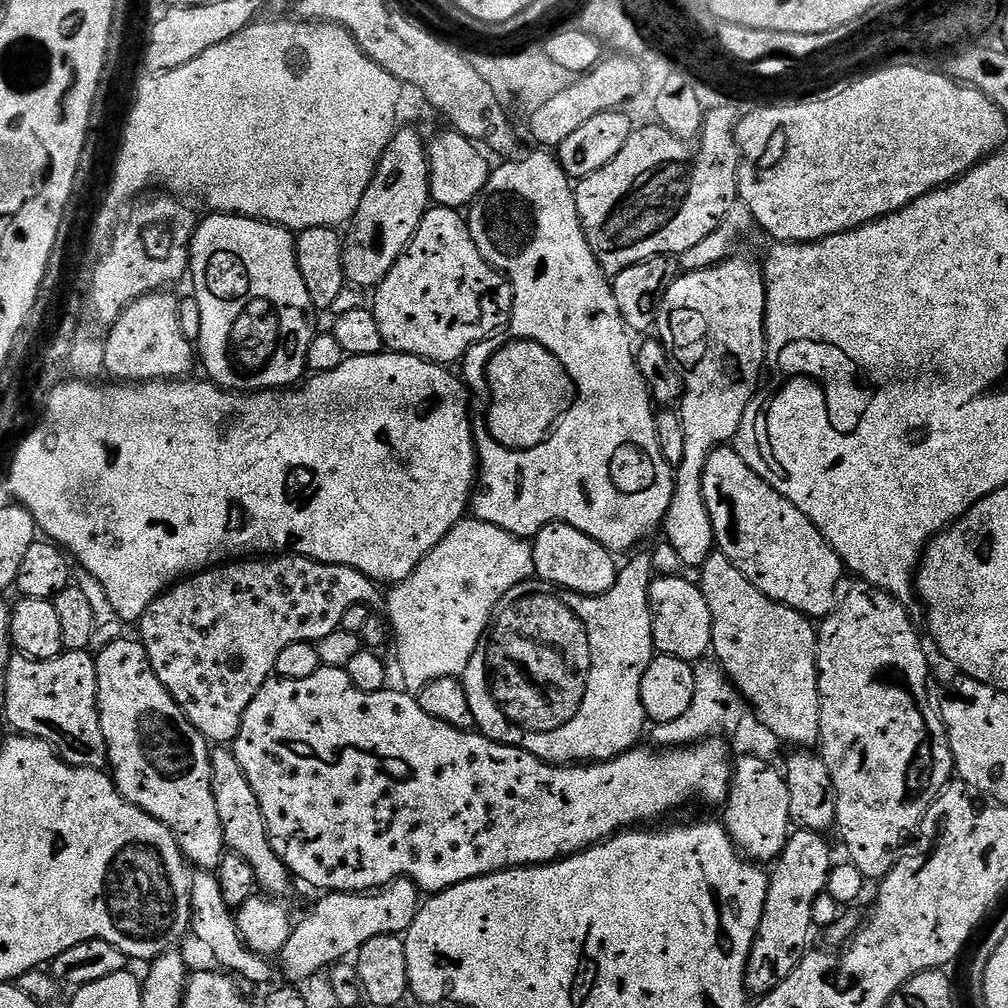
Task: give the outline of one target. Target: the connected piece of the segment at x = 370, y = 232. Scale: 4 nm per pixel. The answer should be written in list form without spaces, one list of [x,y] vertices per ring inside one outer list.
[[[412,128],[397,131],[378,162],[366,194],[362,194],[362,202],[358,202],[358,210],[346,228],[348,233],[343,233],[345,281],[360,288],[375,289],[414,238],[429,207],[425,137],[420,137]]]

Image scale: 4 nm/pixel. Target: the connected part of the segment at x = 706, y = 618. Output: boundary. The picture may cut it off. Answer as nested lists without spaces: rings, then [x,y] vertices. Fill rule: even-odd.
[[[684,574],[657,575],[648,591],[648,601],[652,611],[652,646],[661,656],[682,658],[689,662],[699,662],[712,652],[712,619],[710,606],[706,606],[706,598],[702,594],[699,583],[687,580]]]

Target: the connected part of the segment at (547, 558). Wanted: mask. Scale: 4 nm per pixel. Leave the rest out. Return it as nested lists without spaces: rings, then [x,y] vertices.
[[[554,522],[548,524],[531,541],[534,554],[534,573],[547,584],[556,584],[583,596],[601,596],[614,586],[618,571],[617,557],[607,552],[594,538],[574,530],[574,526]]]

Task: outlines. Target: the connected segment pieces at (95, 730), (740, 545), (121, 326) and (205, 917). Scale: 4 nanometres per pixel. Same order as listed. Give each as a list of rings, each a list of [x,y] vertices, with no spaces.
[[[67,650],[52,660],[30,660],[27,656],[13,655],[2,674],[4,680],[4,716],[8,724],[21,736],[45,740],[59,752],[60,757],[74,768],[108,768],[106,738],[102,734],[100,715],[96,705],[96,662],[87,651]]]
[[[725,446],[715,448],[706,462],[706,470],[702,478],[702,490],[706,498],[709,520],[713,526],[713,538],[715,547],[762,594],[766,594],[771,600],[777,600],[779,604],[790,606],[798,610],[803,616],[809,618],[823,618],[832,613],[832,609],[838,603],[838,592],[836,587],[840,584],[840,579],[846,576],[846,569],[840,555],[822,538],[820,531],[778,490],[774,490],[746,462],[736,453],[735,447]]]
[[[168,290],[149,292],[147,296],[140,296],[116,319],[115,324],[107,329],[108,336],[104,342],[104,372],[116,382],[147,382],[149,380],[174,380],[189,375],[194,364],[193,341],[182,334],[182,326],[178,323],[180,300],[172,297]]]
[[[196,870],[192,874],[192,919],[190,921],[190,932],[202,947],[208,948],[208,952],[217,960],[219,967],[225,973],[239,978],[241,981],[249,980],[252,984],[268,984],[272,980],[271,959],[251,952],[242,942],[238,934],[234,910],[229,907],[222,898],[222,886],[219,875],[212,870]]]

